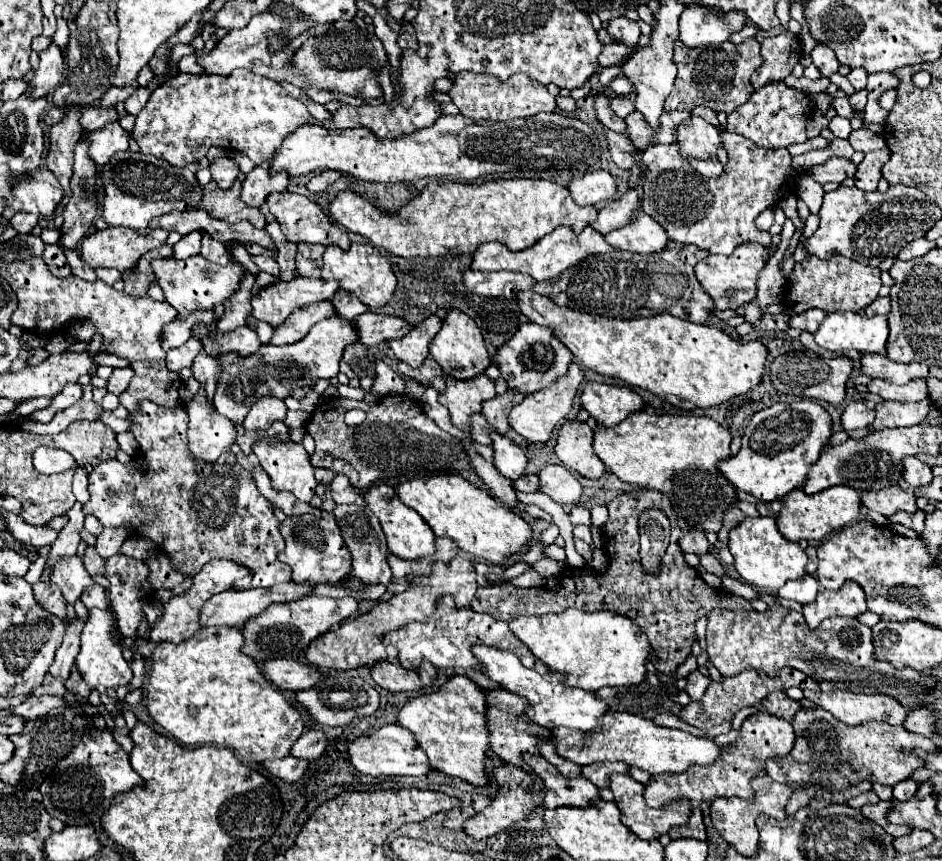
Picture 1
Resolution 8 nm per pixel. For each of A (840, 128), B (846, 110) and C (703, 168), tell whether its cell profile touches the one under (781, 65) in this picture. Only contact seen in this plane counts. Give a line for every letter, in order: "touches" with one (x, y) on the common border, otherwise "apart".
A: apart
B: apart
C: apart

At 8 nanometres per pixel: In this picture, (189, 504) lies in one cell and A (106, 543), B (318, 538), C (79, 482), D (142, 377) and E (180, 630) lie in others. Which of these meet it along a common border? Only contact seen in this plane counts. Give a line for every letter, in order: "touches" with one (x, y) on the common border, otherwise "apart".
A: touches (120, 526)
B: touches (282, 550)
C: touches (88, 490)
D: touches (154, 403)
E: touches (229, 560)

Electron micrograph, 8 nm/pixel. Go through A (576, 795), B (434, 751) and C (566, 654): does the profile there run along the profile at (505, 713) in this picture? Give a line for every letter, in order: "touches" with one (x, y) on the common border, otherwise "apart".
A: touches (526, 761)
B: touches (487, 721)
C: apart

